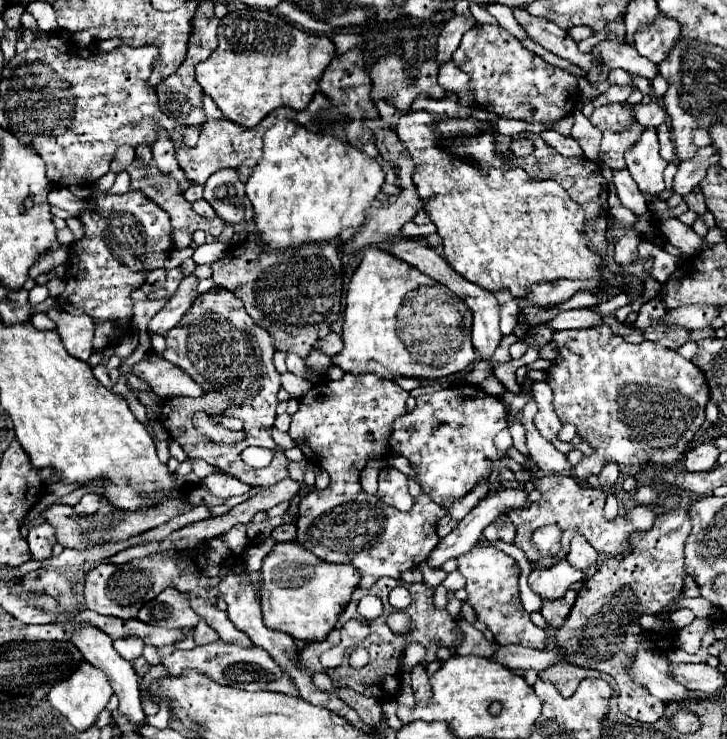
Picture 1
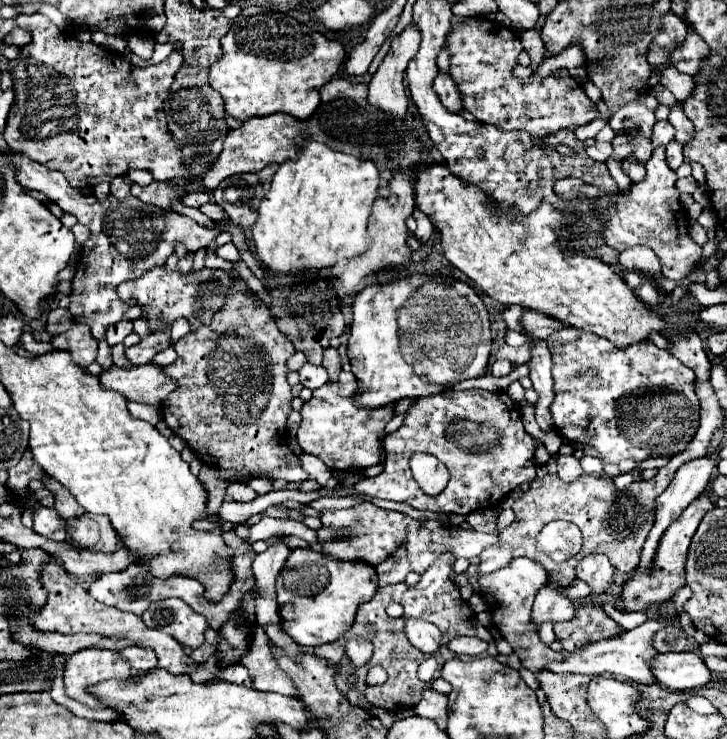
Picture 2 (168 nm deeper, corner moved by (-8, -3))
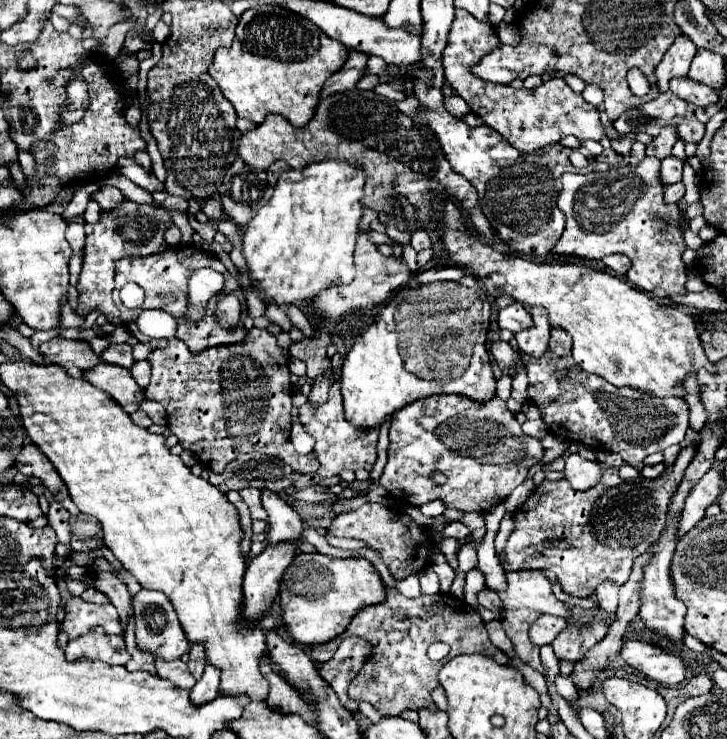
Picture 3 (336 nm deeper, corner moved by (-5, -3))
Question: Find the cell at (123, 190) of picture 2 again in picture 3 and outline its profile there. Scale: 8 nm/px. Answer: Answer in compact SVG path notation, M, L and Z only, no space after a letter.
M104 186L104 188L96 190L92 194L92 198L100 204L102 210L112 210L112 206L118 206L124 200L124 196L120 194L120 190L116 190L114 186Z

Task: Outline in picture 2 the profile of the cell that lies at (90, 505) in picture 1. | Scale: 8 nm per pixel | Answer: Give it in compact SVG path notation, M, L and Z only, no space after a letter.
M85 514L87 518L93 518L95 522L99 522L101 526L101 540L91 548L95 552L105 552L105 554L111 554L119 548L119 540L117 540L117 534L109 522L107 516L93 516L93 514Z

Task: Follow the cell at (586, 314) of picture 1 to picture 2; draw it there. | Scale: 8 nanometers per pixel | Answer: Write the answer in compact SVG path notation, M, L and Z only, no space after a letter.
M525 310L521 314L519 324L521 324L523 332L527 336L533 336L533 338L549 338L549 334L563 328L563 324L559 320L553 320L549 316L543 316L543 314L537 314L537 312L531 312L531 310Z

